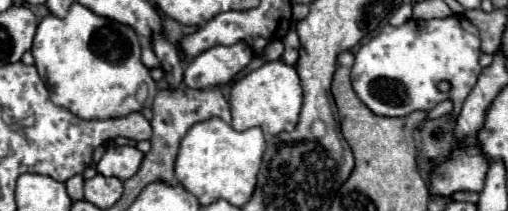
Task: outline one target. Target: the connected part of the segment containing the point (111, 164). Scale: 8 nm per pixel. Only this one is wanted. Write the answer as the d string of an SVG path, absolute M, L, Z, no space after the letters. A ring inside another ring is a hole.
M109 147L95 169L105 177L117 177L125 181L137 173L137 167L141 167L141 159L143 153L137 147Z

